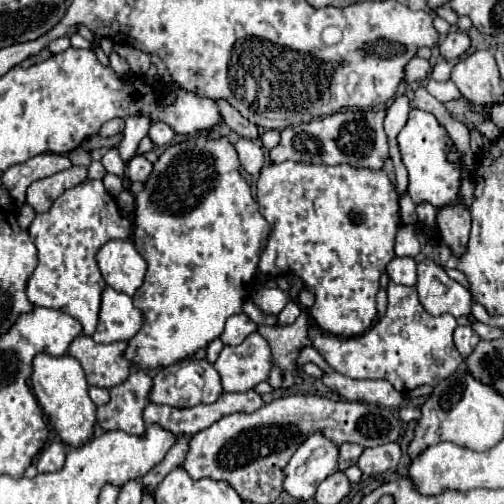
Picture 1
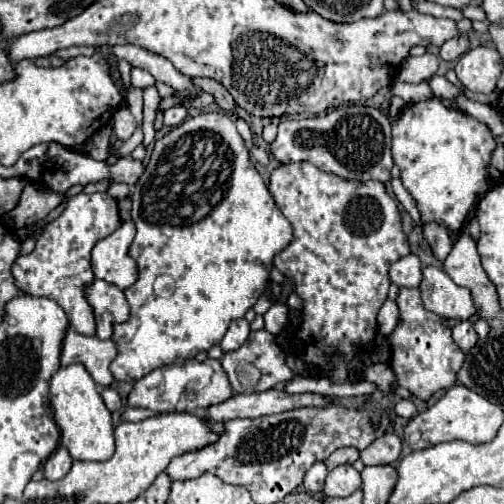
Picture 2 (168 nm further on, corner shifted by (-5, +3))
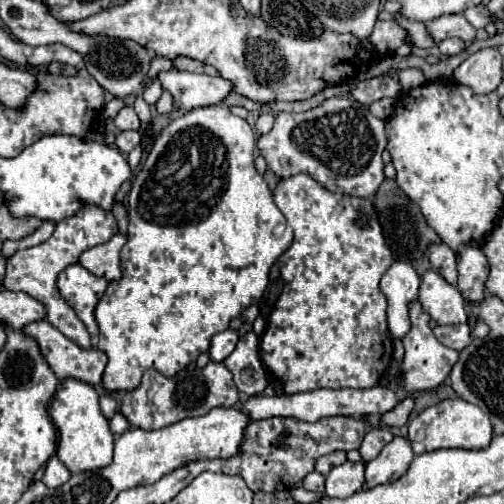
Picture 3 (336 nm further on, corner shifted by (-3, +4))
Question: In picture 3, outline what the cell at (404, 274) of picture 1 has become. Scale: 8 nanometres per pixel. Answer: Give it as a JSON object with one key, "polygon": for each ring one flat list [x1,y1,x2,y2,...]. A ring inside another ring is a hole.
{"polygon":[[395,261,381,277,381,291,385,293,389,303,387,309,389,331,397,339,401,339,411,327,407,303,417,299,417,289,419,289,419,275,409,263]]}

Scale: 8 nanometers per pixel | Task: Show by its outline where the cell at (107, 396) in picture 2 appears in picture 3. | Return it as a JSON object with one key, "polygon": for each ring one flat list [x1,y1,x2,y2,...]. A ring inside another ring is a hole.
{"polygon":[[109,393,101,395,99,401,101,401,101,411,103,411,103,415,105,415,107,419,111,419,111,417,117,413,117,401,115,401]]}

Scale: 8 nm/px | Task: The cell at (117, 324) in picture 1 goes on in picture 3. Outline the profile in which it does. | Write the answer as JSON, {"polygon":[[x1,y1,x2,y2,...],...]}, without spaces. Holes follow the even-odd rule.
{"polygon":[[79,263,69,265,59,275,59,291,69,301,69,305,75,309,79,319,87,325,93,339,99,337,99,325,95,323,95,307,99,299,103,297,109,281,103,277,97,277,89,273]]}

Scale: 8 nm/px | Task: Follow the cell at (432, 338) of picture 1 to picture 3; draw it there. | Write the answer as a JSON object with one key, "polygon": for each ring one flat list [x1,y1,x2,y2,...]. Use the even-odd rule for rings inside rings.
{"polygon":[[415,299,407,305,409,309,409,319,411,319,411,329,409,333,401,339,403,345,405,345,405,357,403,357,403,363,401,363,401,375,403,375,403,387,407,393,415,393,415,391,429,391,429,389,435,389,439,387,445,377,451,373,453,365,459,361,459,353,457,351,451,351,449,347,443,347,435,335,433,335,433,329,429,327,429,321,431,317,423,311,421,303]]}

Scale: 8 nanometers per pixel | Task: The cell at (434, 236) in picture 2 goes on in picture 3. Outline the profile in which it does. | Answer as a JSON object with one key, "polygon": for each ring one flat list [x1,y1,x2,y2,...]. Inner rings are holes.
{"polygon":[[431,243,429,261,431,267,445,277,445,281,457,285,457,255,451,247,447,247,447,243]]}

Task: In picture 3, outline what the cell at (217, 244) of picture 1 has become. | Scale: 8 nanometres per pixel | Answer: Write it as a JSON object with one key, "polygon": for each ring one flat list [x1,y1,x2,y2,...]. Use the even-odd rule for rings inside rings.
{"polygon":[[215,105,215,107,199,107,191,109,189,113,173,119,159,137,155,139,147,159,141,165,141,171,135,175,131,191,129,191,129,233,127,243,121,249,121,269,123,277,119,281,111,281,105,295,101,297,95,319,101,327,99,333,99,349,107,353,109,363,103,373,103,385,107,391,129,391,141,383,141,377,147,369,157,369,159,373,171,377,183,371,191,361,195,361,203,351,209,351,211,337,219,331,225,331,231,319,239,317,247,307,259,303,267,283,269,283,269,269,277,261,277,257,293,243,293,229,287,225,287,219,277,209,273,195,263,179,263,175,253,165,253,149,255,149,255,135,249,123,229,111,229,107]]}

